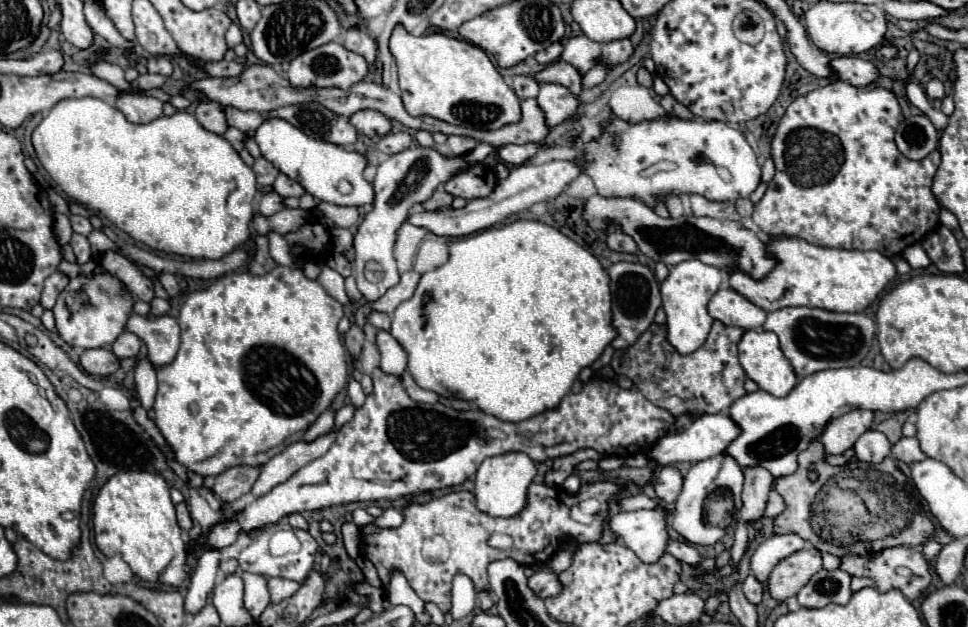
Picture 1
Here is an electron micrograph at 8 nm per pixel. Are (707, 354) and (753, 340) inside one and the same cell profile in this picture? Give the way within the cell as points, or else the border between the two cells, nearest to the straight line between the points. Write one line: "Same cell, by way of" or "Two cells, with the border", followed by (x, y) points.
Two cells, with the border (746, 330), (738, 345), (738, 357), (747, 378)

